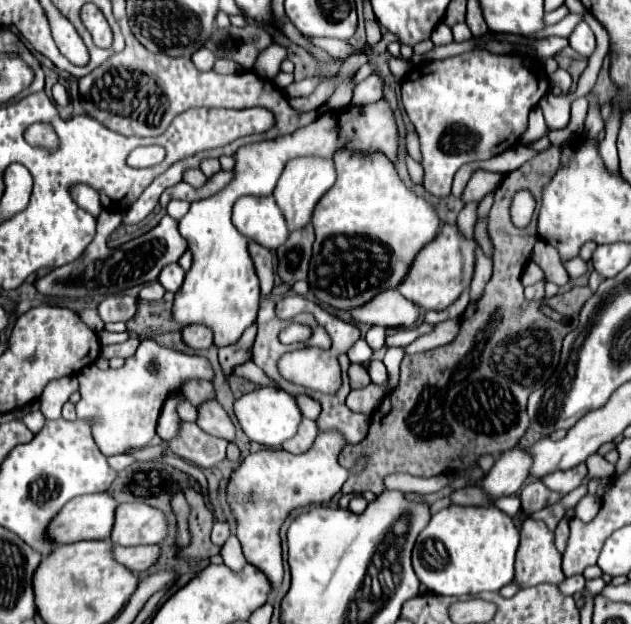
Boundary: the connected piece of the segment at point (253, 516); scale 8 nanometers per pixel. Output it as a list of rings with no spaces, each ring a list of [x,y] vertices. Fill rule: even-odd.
[[[339,431],[319,433],[315,445],[301,455],[293,455],[285,449],[261,449],[243,459],[229,481],[229,505],[237,517],[237,537],[243,545],[247,563],[265,573],[273,589],[279,589],[283,581],[283,557],[279,527],[287,513],[295,507],[327,503],[353,475],[365,471],[365,463],[357,463],[355,469],[345,469],[337,463],[337,455],[347,445]]]

